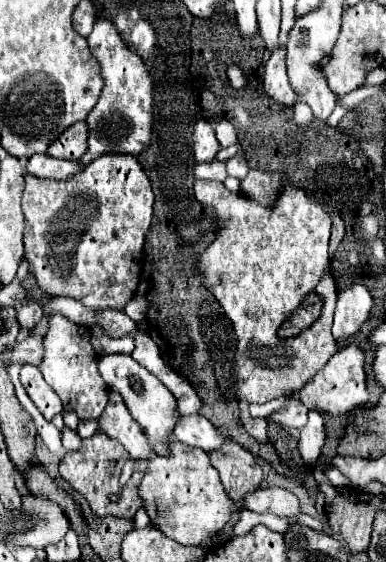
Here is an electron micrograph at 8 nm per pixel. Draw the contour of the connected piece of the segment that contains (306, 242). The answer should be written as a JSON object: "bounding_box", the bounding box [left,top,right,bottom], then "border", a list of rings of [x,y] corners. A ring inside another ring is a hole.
{"bounding_box":[194,181,338,403],"border":[[[196,181],[194,193],[196,199],[222,221],[222,229],[216,233],[214,243],[200,255],[198,273],[204,286],[220,301],[238,337],[234,367],[236,387],[226,397],[238,397],[238,401],[246,403],[266,403],[300,391],[338,351],[338,343],[331,333],[336,281],[332,271],[326,271],[330,265],[330,215],[320,203],[292,185],[286,187],[272,209],[228,191],[218,181]],[[228,227],[234,229],[228,233]],[[310,289],[322,299],[318,321],[298,337],[278,339],[276,331],[280,323],[302,303]]]}

